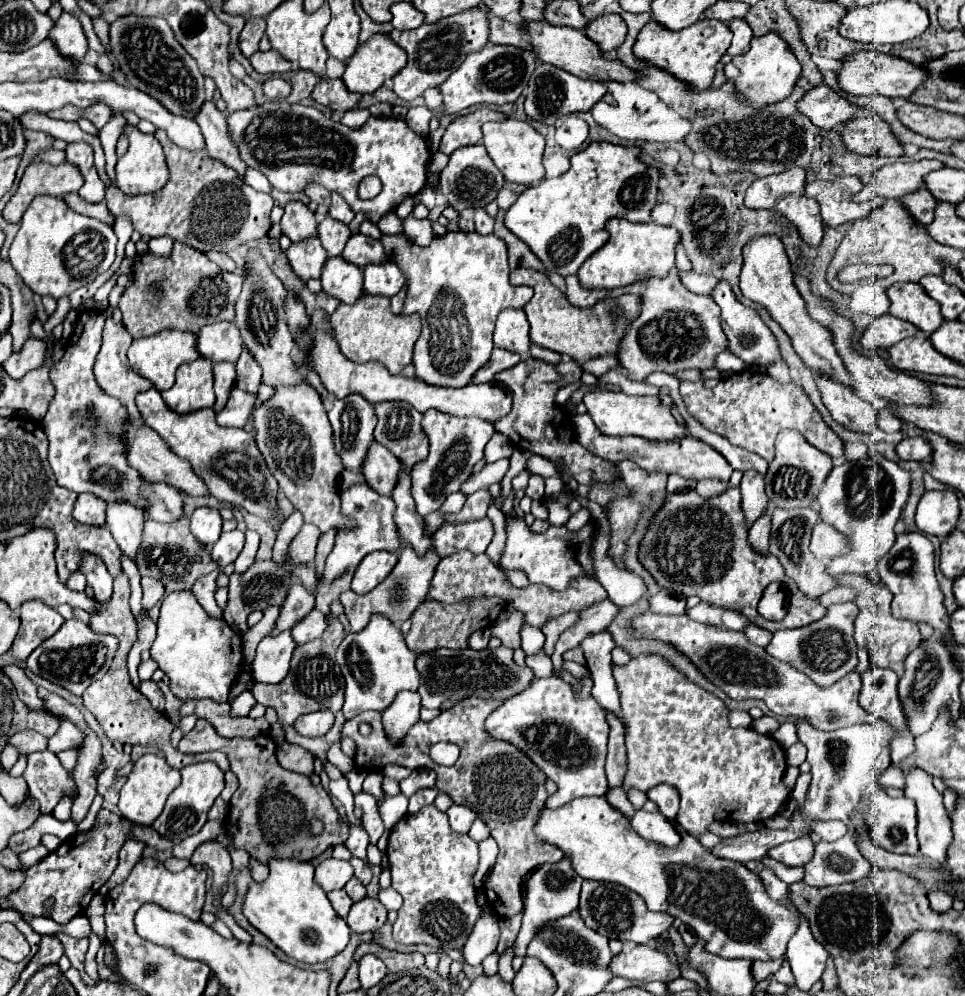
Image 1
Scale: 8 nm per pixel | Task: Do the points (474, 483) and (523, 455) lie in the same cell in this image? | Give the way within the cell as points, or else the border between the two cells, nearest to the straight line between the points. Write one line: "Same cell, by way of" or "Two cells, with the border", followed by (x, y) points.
Two cells, with the border (500, 484), (505, 474), (509, 470), (509, 457)

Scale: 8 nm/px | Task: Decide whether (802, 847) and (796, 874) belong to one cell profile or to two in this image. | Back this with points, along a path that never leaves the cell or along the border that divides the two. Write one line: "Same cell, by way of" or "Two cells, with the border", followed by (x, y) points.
Two cells, with the border (768, 855), (770, 856), (770, 858), (774, 858), (774, 860), (777, 860), (778, 862), (785, 864), (786, 866), (803, 867)

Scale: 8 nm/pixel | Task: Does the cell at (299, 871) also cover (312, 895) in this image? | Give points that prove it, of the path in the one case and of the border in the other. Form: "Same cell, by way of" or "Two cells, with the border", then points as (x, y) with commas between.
Same cell, by way of (306, 884)

